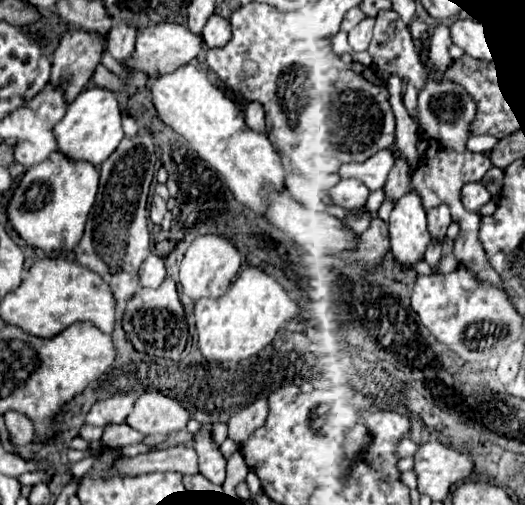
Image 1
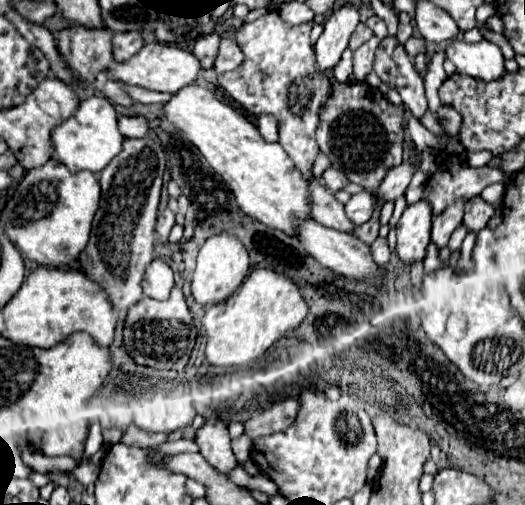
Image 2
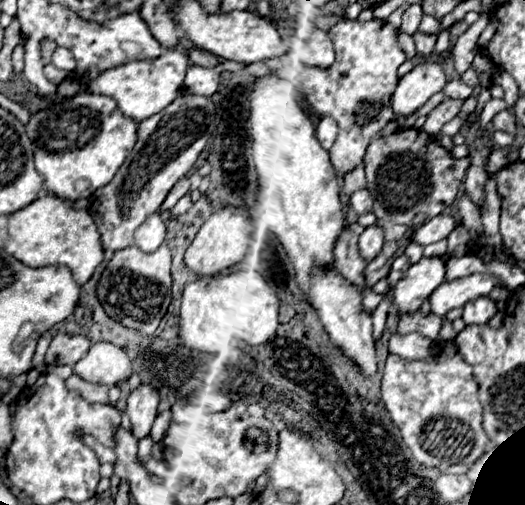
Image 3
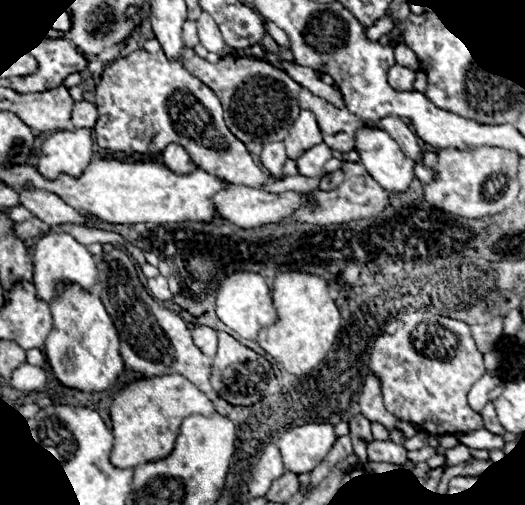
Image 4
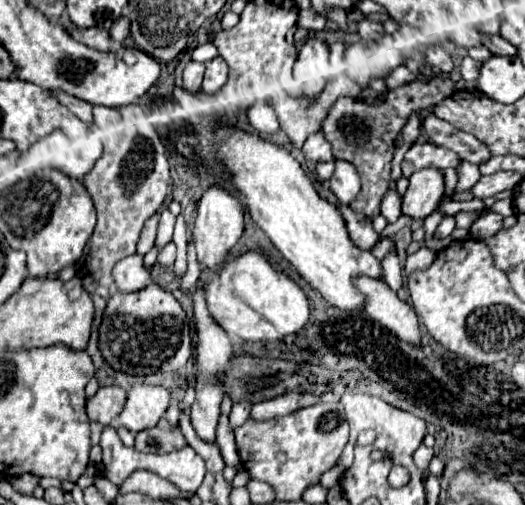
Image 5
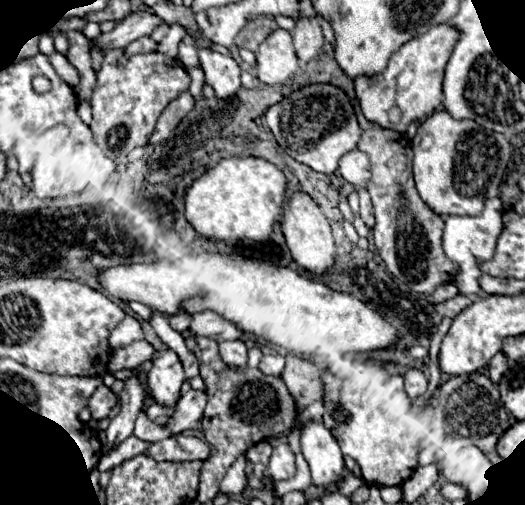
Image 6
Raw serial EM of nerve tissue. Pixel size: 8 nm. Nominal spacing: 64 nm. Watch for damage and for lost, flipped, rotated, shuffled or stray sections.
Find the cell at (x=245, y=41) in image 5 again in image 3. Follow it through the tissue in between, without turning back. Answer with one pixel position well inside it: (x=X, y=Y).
(x=358, y=92)

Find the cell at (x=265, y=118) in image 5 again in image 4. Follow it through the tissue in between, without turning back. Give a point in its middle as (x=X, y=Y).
(x=176, y=158)

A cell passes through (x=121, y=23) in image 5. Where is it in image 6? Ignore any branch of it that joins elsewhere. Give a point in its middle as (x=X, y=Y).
(x=497, y=364)

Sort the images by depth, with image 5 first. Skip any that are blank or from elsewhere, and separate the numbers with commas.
5, 6, 3, 2, 1, 4

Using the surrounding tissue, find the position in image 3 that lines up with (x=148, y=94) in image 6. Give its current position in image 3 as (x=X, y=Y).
(x=200, y=436)

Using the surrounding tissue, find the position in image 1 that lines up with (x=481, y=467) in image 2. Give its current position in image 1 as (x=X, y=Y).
(x=474, y=444)

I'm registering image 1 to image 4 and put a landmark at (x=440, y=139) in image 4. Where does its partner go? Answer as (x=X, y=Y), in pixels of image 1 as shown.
(x=463, y=265)

